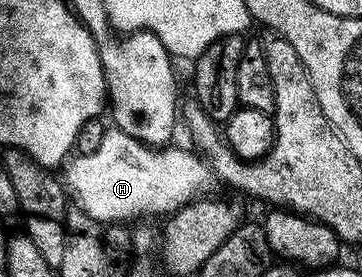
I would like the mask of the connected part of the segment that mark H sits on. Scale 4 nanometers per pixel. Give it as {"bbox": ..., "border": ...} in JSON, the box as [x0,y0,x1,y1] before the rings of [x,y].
{"bbox":[63,126,211,222],"border":[[[115,126],[110,127],[95,154],[74,155],[64,165],[63,187],[72,203],[74,200],[80,211],[98,222],[133,222],[138,218],[153,218],[149,216],[156,212],[172,214],[211,181],[211,169],[196,151],[173,147],[158,150],[131,138],[131,134],[123,134]]]}

